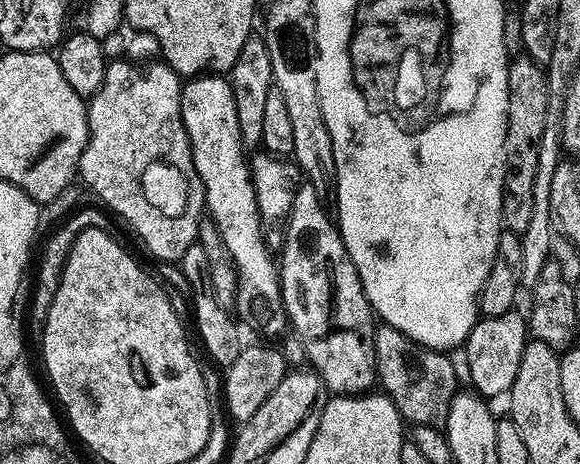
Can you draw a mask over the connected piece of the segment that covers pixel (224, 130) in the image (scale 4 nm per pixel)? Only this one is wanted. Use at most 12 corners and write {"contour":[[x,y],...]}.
{"contour":[[189,78],[180,111],[205,212],[238,268],[237,310],[288,325],[262,232],[236,99]]}

